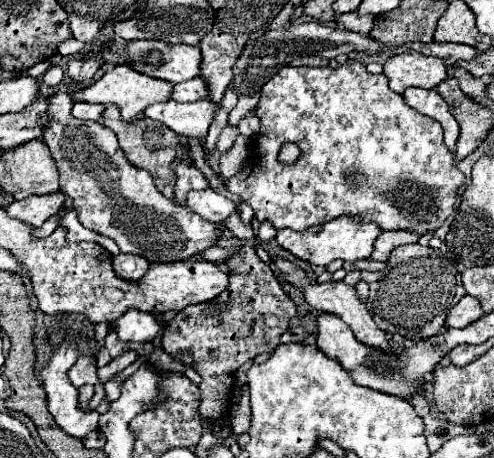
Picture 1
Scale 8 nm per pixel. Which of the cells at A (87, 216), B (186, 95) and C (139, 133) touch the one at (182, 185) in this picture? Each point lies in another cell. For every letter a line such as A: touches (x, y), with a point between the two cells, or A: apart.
A: touches (178, 202)
B: apart
C: touches (174, 174)

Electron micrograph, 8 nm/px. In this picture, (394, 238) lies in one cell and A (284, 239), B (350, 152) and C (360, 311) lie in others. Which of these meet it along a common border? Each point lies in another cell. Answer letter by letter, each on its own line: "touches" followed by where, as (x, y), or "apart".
A: touches (373, 243)
B: touches (402, 231)
C: apart

